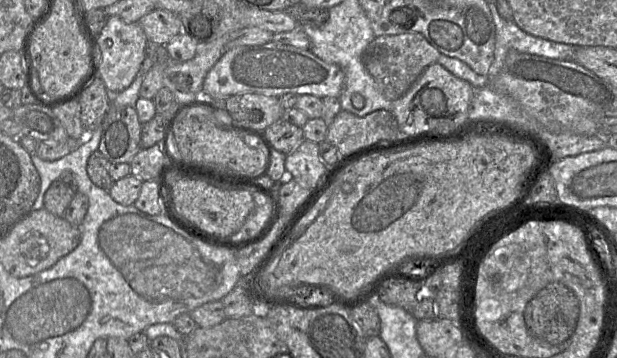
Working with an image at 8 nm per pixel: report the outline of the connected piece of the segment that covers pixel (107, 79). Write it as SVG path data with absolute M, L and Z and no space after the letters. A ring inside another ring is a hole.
M109 16L97 39L102 53L99 78L110 93L119 93L128 88L141 69L145 58L146 35L139 22L126 23L117 16Z

